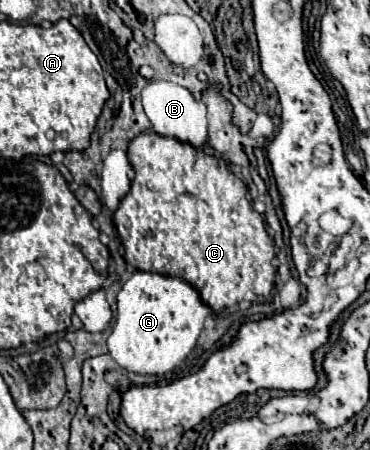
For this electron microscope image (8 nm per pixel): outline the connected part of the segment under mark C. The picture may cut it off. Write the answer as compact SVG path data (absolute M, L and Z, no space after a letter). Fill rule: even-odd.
M142 133L138 137L134 137L128 145L128 159L136 171L136 177L132 181L132 187L128 191L128 195L120 201L120 207L114 213L114 225L118 231L118 237L124 245L124 259L128 265L132 265L138 271L148 271L148 273L160 273L160 275L170 275L170 277L178 277L184 279L186 283L190 283L202 297L202 301L216 313L224 313L228 311L228 307L236 307L240 301L246 303L272 303L272 289L274 289L274 277L276 277L276 269L272 265L274 259L274 249L272 249L272 239L266 233L264 227L264 217L260 213L256 213L250 205L250 201L246 199L246 185L242 179L238 179L236 175L232 175L232 171L226 165L220 165L216 157L212 155L204 155L202 149L188 145L188 143L180 143L176 139L168 139L156 133Z

